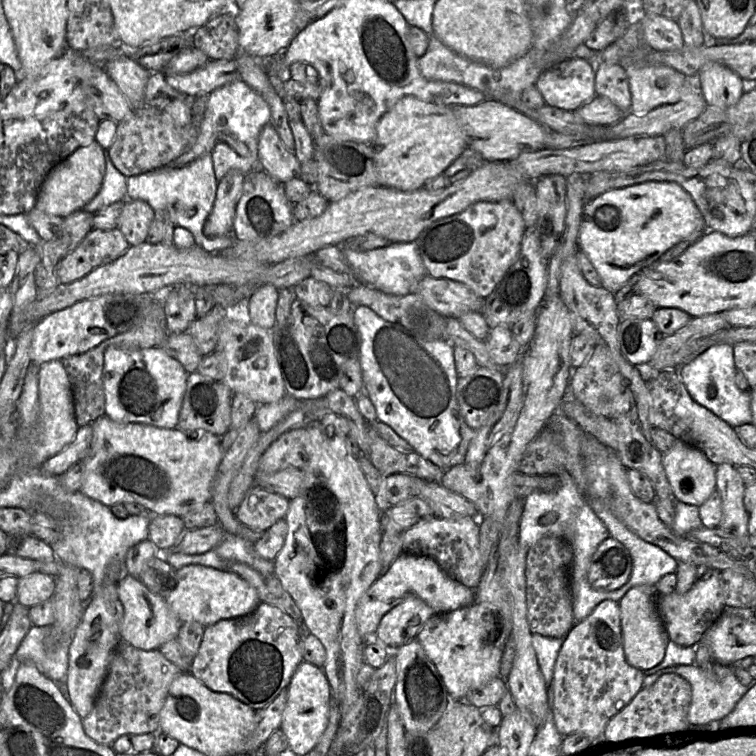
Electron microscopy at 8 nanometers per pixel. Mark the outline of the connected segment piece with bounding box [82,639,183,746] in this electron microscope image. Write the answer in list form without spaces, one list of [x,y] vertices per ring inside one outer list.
[[[121,639],[111,655],[93,709],[82,719],[86,735],[99,744],[111,746],[118,737],[125,734],[156,734],[160,711],[170,686],[182,672],[159,650],[142,650]]]

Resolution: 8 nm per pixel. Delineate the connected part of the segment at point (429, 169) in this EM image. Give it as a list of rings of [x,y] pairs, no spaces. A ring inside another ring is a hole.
[[[405,96],[399,99],[394,105],[381,117],[376,125],[375,138],[371,143],[374,148],[374,164],[377,173],[378,186],[395,188],[401,191],[413,191],[423,187],[424,183],[439,174],[442,174],[444,170],[467,149],[467,137],[457,121],[451,106],[444,106],[432,102],[423,101],[415,96]]]

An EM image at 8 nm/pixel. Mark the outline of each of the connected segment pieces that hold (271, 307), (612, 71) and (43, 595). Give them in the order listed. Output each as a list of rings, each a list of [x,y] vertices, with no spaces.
[[[270,284],[258,286],[249,298],[250,322],[267,330],[276,324],[279,290]]]
[[[598,64],[595,68],[595,90],[598,96],[609,99],[625,114],[630,112],[628,76],[620,65]]]
[[[34,572],[19,578],[16,591],[17,602],[27,608],[51,599],[55,590],[55,577]]]

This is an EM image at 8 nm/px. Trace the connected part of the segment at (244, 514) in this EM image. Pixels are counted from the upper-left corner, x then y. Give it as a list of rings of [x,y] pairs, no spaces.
[[[253,485],[235,510],[236,519],[253,531],[266,532],[288,512],[290,501],[278,494]]]

